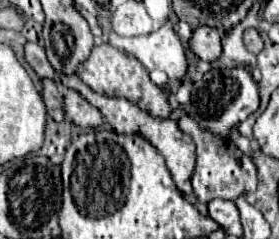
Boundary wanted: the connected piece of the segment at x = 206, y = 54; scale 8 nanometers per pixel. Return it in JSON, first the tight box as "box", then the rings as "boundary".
{"box":[189,26,221,62],"boundary":[[[199,26],[191,40],[189,40],[189,48],[195,52],[195,56],[199,56],[205,62],[215,62],[221,56],[221,40],[219,40],[219,32],[217,28],[211,26]]]}

